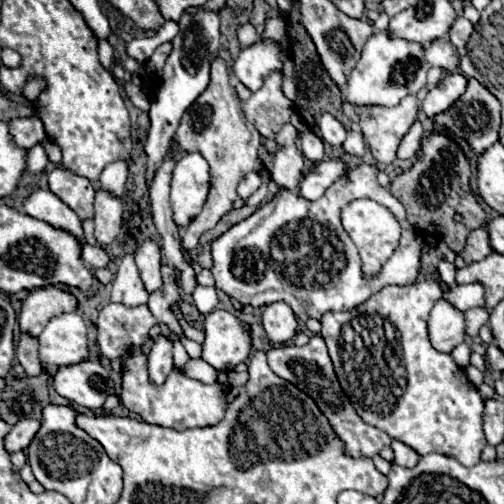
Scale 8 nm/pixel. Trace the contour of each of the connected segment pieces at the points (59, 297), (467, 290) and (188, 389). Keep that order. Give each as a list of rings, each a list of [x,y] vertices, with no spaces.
[[[56,286],[36,288],[22,302],[18,324],[22,332],[38,336],[50,318],[60,316],[64,312],[74,312],[76,308],[78,308],[78,300],[74,294],[64,292]]]
[[[466,284],[466,286],[452,286],[452,288],[444,288],[442,298],[446,302],[450,302],[456,310],[466,312],[474,306],[482,306],[484,304],[484,288],[480,288],[480,284]]]
[[[136,352],[128,358],[124,366],[124,376],[122,376],[122,404],[142,416],[148,424],[172,428],[172,430],[186,430],[186,428],[204,428],[204,426],[214,426],[224,418],[224,408],[226,408],[226,396],[224,396],[224,386],[222,384],[202,384],[198,380],[192,380],[178,372],[176,368],[172,370],[172,376],[164,382],[164,388],[152,388],[148,384],[148,372],[146,372],[146,356],[142,352]]]

